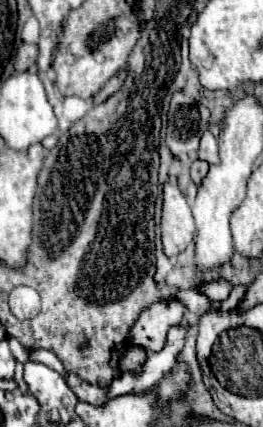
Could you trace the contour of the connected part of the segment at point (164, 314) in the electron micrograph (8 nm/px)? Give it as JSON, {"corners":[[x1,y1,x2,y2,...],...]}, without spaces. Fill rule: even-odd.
{"corners":[[179,300,153,304,145,312,141,312,141,316,137,318,137,322,133,324,133,330,129,334,129,340,133,344,139,344,153,352,163,350,167,330,169,330,169,326,177,326,181,322,183,308,185,306]]}

